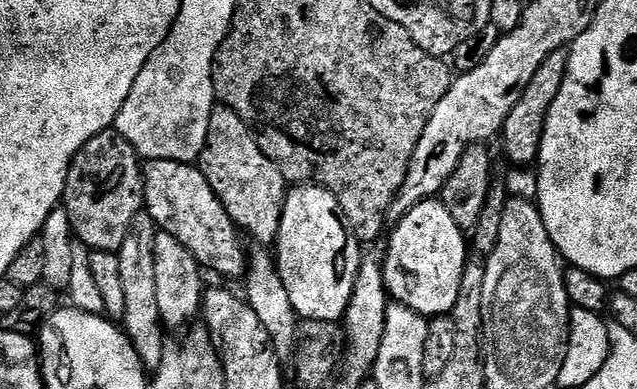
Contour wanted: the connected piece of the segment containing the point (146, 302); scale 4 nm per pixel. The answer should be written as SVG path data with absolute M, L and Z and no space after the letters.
M146 211L138 213L129 227L129 235L125 235L125 243L121 243L118 252L121 263L121 287L125 290L125 315L121 327L137 351L138 364L148 371L161 367L165 344L165 326L157 311L157 278L153 263L156 232L154 219Z

